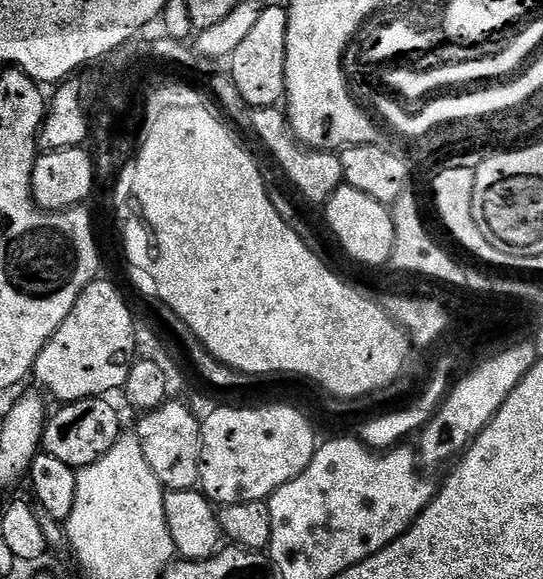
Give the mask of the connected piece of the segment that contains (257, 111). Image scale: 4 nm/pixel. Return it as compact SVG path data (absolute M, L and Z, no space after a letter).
M281 107L255 108L249 115L255 134L266 143L266 148L274 155L275 162L286 171L286 176L292 183L298 184L304 195L321 201L323 198L329 198L334 189L343 187L341 159L333 152L307 150L299 144L290 128L287 113Z

